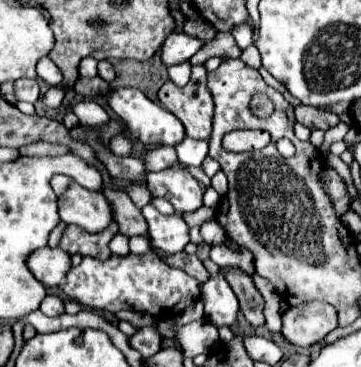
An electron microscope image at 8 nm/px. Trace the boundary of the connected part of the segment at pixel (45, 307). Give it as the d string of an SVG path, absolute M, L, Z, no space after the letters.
M47 295L41 303L41 311L49 317L55 317L55 315L61 315L63 313L63 301L55 295Z

